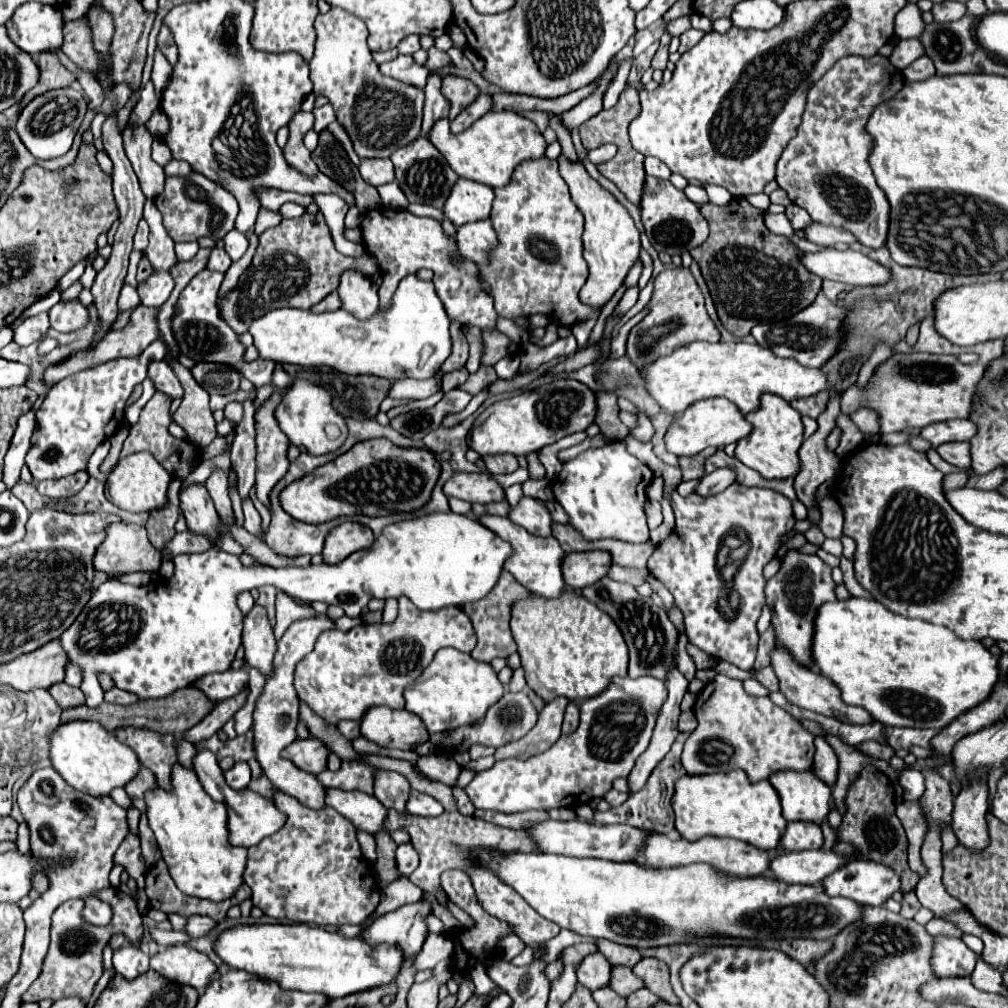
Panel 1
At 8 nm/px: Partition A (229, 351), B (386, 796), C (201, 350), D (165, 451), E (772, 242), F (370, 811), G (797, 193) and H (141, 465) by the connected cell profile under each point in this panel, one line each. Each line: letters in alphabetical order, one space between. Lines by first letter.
A C
B
D
E
F
G
H

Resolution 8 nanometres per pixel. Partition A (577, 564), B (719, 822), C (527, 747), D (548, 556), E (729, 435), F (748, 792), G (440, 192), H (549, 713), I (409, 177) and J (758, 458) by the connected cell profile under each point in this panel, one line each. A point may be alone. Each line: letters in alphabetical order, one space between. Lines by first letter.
A
B F
C H
D
E
G I
J

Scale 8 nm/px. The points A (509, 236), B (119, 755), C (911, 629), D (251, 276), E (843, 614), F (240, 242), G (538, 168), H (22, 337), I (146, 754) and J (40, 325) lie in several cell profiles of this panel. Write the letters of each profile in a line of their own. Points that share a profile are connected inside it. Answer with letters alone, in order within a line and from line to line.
A G
B
C E
D
F
H J
I

